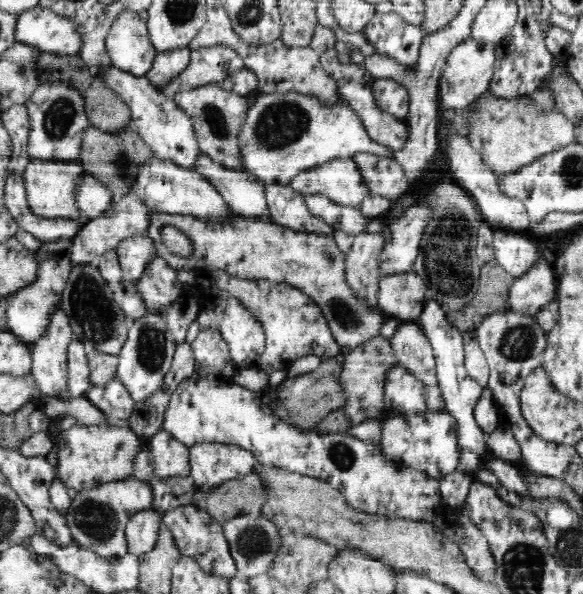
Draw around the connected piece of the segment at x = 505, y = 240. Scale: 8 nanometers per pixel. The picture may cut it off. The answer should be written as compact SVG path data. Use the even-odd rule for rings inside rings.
M493 229L493 250L496 261L513 277L522 277L535 267L538 244L525 232Z

